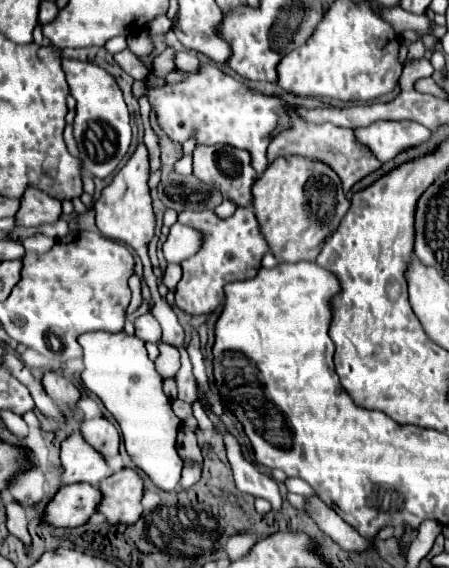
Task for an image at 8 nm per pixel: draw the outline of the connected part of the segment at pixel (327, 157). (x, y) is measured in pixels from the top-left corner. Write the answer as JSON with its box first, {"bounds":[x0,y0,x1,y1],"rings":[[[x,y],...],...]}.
{"bounds":[268,120,382,192],"rings":[[[294,120],[292,128],[278,134],[270,146],[268,146],[268,160],[274,160],[276,156],[308,156],[314,160],[322,160],[328,166],[332,166],[336,170],[336,174],[342,180],[342,188],[344,192],[350,192],[350,188],[360,182],[362,178],[366,178],[368,174],[372,174],[374,170],[378,170],[382,166],[382,162],[370,152],[370,148],[366,148],[352,130],[346,128],[338,128],[332,124],[310,124],[304,120]]]}

